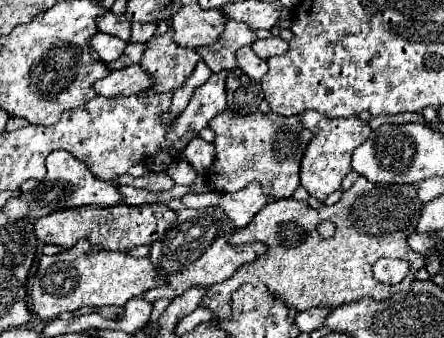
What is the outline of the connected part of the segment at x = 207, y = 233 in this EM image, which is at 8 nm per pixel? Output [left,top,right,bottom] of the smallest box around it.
[143,200,267,302]

